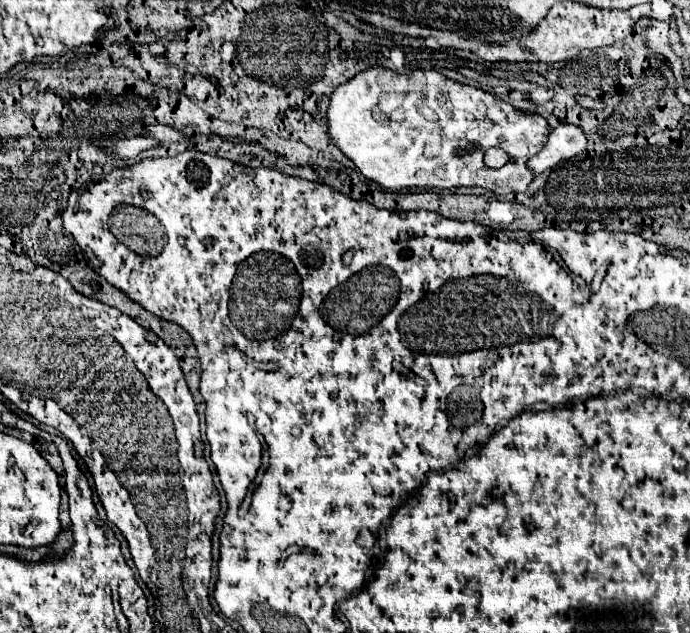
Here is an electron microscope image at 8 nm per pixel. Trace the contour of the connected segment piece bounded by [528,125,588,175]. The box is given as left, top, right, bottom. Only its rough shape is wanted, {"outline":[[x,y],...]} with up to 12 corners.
{"outline":[[558,125],[548,143],[528,161],[538,175],[584,153],[586,141],[576,125]]}

